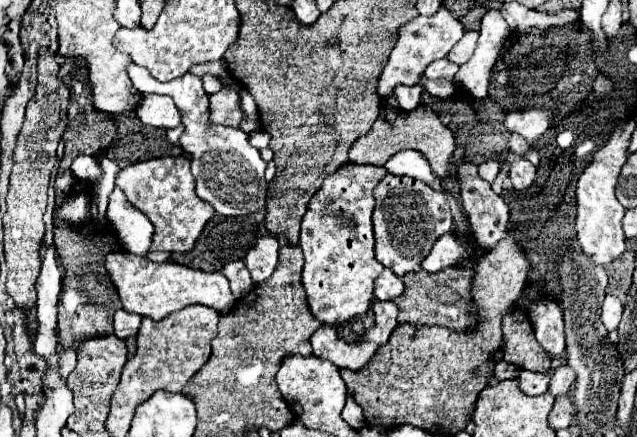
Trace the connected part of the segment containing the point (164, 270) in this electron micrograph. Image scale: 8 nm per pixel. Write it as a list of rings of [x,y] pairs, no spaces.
[[[113,252],[107,256],[105,268],[113,278],[113,284],[123,302],[123,310],[149,316],[151,320],[163,320],[167,314],[177,312],[191,304],[203,304],[215,308],[217,312],[231,306],[235,302],[229,280],[221,272],[203,272],[181,266],[177,262],[151,262],[145,256],[135,256],[129,252]]]

